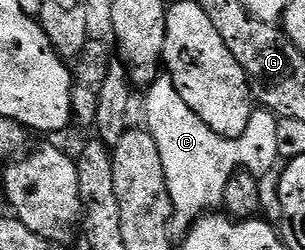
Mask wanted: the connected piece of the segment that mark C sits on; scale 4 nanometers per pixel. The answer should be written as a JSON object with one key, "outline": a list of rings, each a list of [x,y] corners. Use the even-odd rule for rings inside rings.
{"outline":[[[161,76],[154,79],[145,94],[148,94],[144,98],[144,110],[148,113],[146,129],[154,136],[154,144],[158,144],[158,152],[162,155],[162,168],[166,172],[166,184],[177,219],[185,218],[185,223],[191,224],[205,212],[215,211],[223,203],[226,184],[230,184],[233,176],[240,171],[265,176],[264,174],[270,173],[272,169],[277,169],[276,161],[280,158],[281,123],[271,110],[253,109],[250,124],[246,132],[242,132],[242,136],[223,138],[218,136],[218,132],[210,132],[210,128],[206,128],[206,124],[202,124],[202,120],[194,116],[194,108],[190,108],[190,104],[186,104],[186,100],[178,96],[178,88],[174,88],[171,78]]]}

